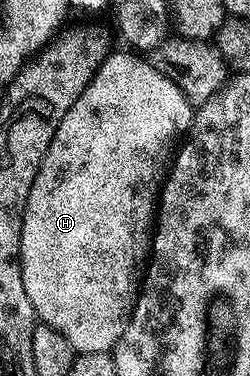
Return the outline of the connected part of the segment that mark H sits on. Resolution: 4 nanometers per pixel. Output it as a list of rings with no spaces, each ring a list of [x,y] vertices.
[[[133,50],[125,52],[110,51],[99,66],[99,70],[91,78],[91,82],[75,98],[71,110],[63,114],[63,122],[55,130],[55,138],[47,146],[47,154],[41,159],[37,167],[35,182],[31,186],[31,194],[27,194],[27,206],[21,223],[21,273],[23,274],[23,290],[27,290],[27,298],[31,298],[31,306],[36,319],[42,324],[50,324],[67,342],[71,342],[74,353],[83,352],[109,352],[115,347],[123,334],[125,325],[137,302],[139,285],[143,279],[143,258],[151,252],[151,233],[155,227],[155,213],[157,201],[161,194],[161,186],[165,183],[166,175],[171,167],[171,161],[178,147],[179,138],[184,137],[189,131],[194,105],[189,103],[183,90],[171,78],[164,76],[144,55]]]

